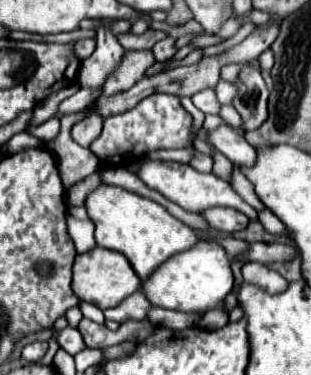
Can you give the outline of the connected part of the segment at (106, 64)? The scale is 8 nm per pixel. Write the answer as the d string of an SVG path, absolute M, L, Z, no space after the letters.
M95 20L95 34L97 34L97 50L91 58L81 62L81 70L77 74L77 80L85 88L101 88L105 84L105 78L115 70L115 66L121 62L125 50L115 40L111 32L111 24L117 20Z

